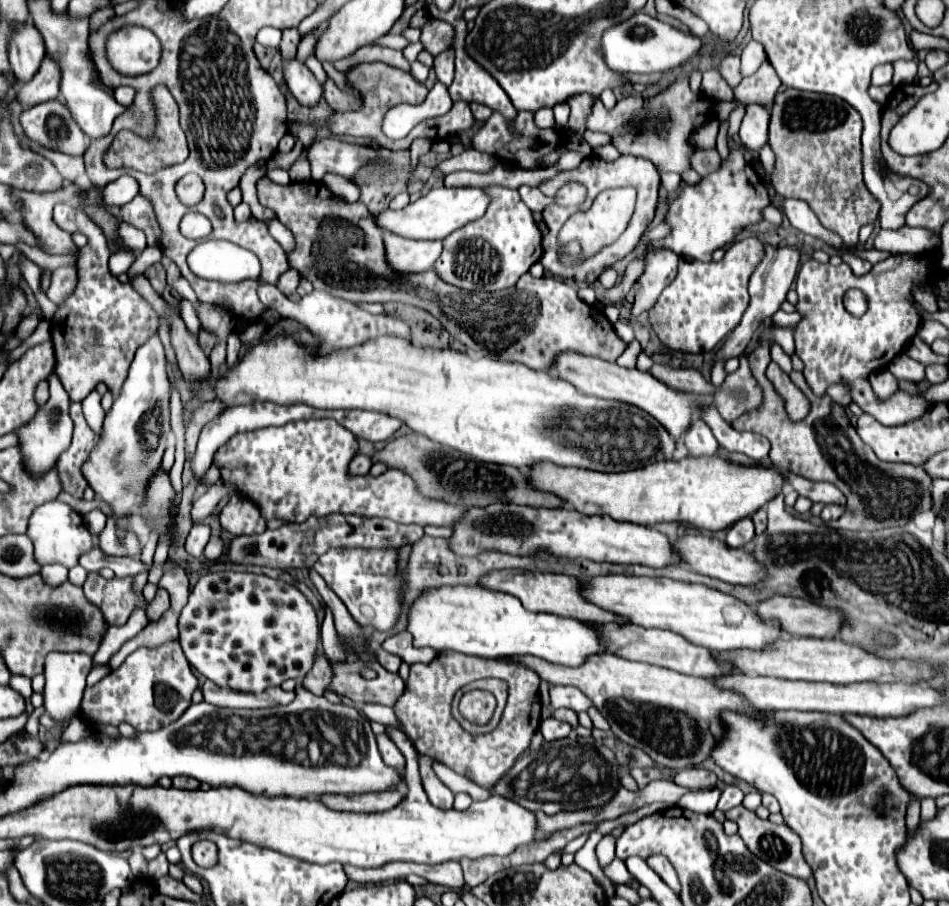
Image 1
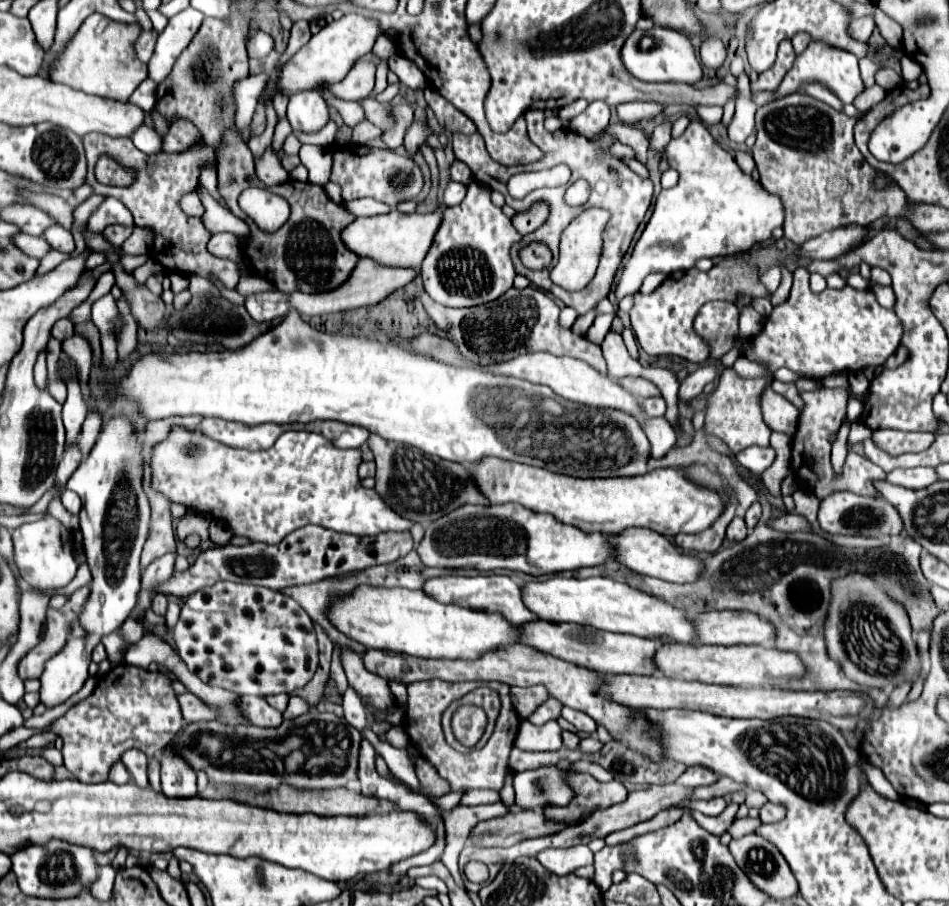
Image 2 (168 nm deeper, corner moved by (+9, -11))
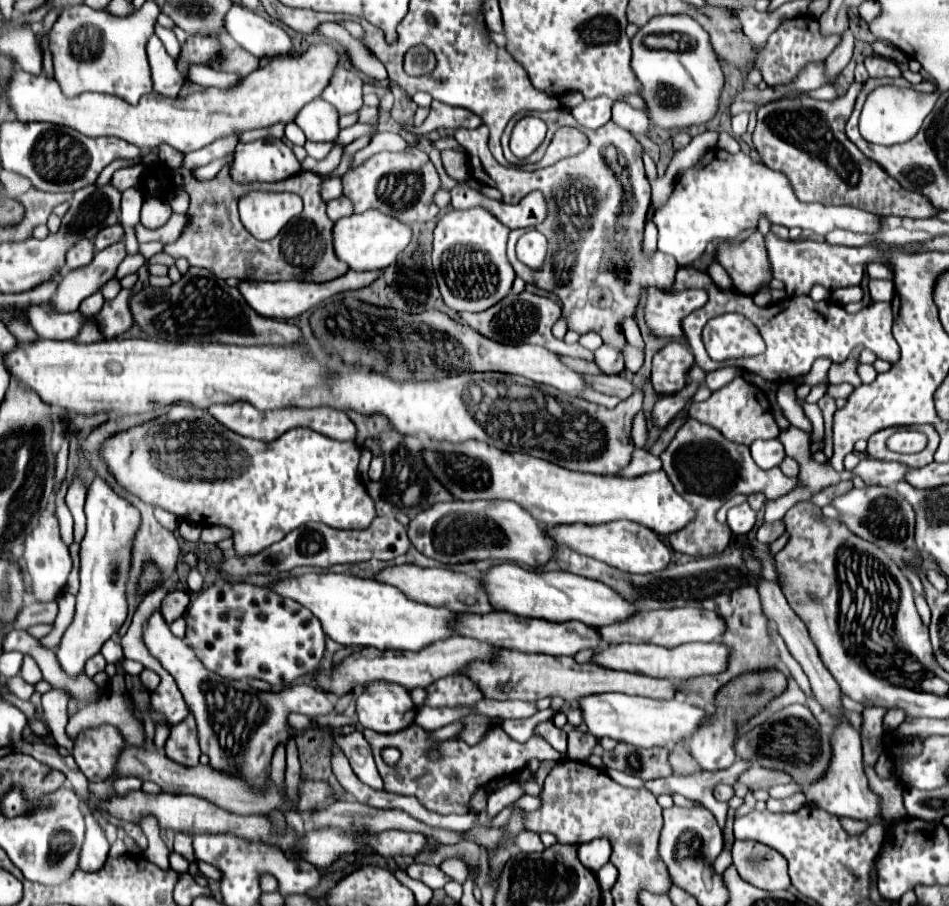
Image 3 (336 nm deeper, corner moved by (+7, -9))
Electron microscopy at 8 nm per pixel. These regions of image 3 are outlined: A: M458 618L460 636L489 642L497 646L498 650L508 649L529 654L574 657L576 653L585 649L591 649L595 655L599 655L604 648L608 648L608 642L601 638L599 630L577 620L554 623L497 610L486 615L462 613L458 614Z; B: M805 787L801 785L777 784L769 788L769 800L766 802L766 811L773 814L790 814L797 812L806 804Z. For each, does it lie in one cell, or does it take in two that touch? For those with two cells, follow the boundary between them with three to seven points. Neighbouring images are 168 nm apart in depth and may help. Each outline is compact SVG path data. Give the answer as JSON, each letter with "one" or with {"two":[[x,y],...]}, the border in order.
{"A":"one","B":{"two":[[803,792],[796,791],[783,798],[770,798]]}}

